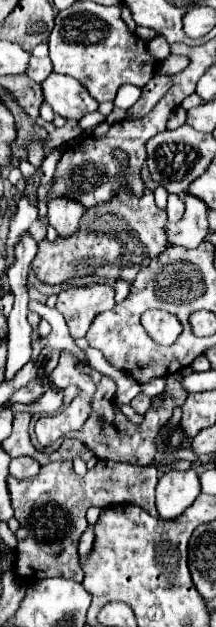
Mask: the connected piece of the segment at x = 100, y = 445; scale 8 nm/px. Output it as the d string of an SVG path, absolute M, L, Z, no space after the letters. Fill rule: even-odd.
M179 373L169 374L166 377L164 390L166 397L162 405L159 408L150 407L144 414L144 420L140 424L134 424L122 412L118 412L118 416L116 416L116 406L112 402L116 386L110 378L100 374L100 384L94 394L94 406L92 406L92 414L88 418L88 424L74 438L82 440L96 454L98 460L114 460L114 462L130 462L130 464L148 466L156 454L156 436L158 436L160 426L172 418L172 408L182 407L188 396L182 387L182 380L183 377Z

